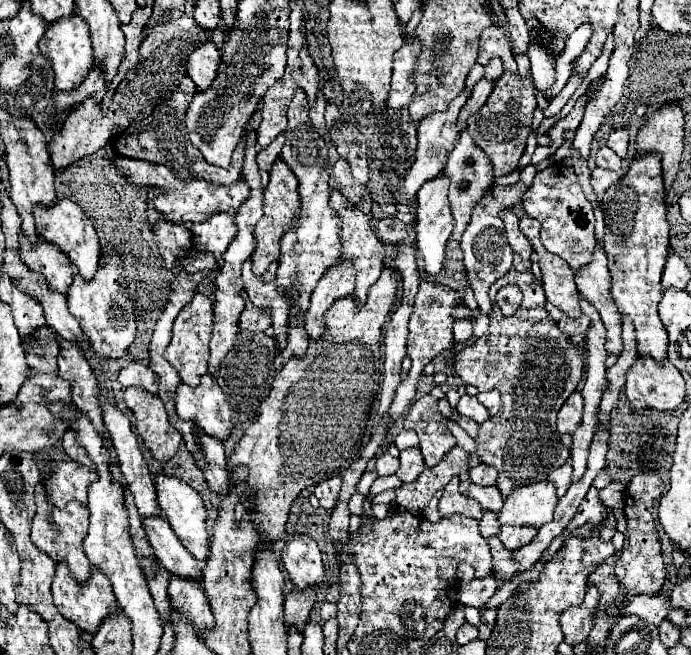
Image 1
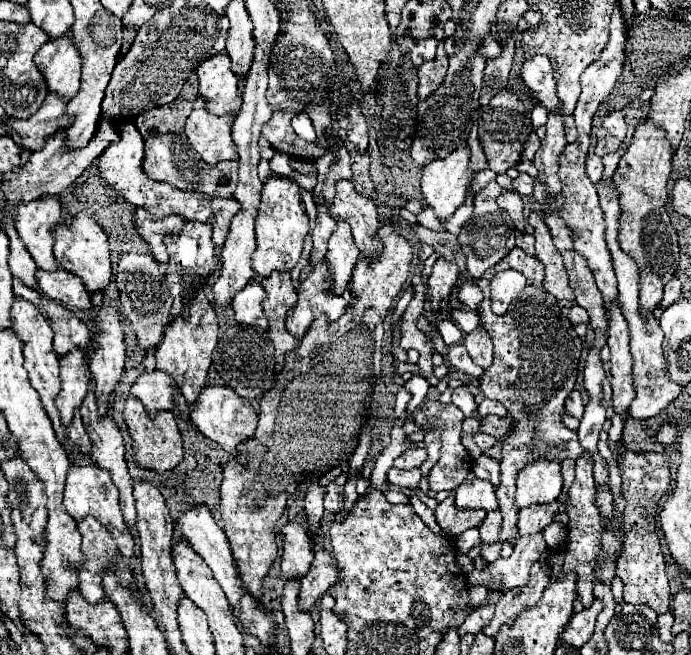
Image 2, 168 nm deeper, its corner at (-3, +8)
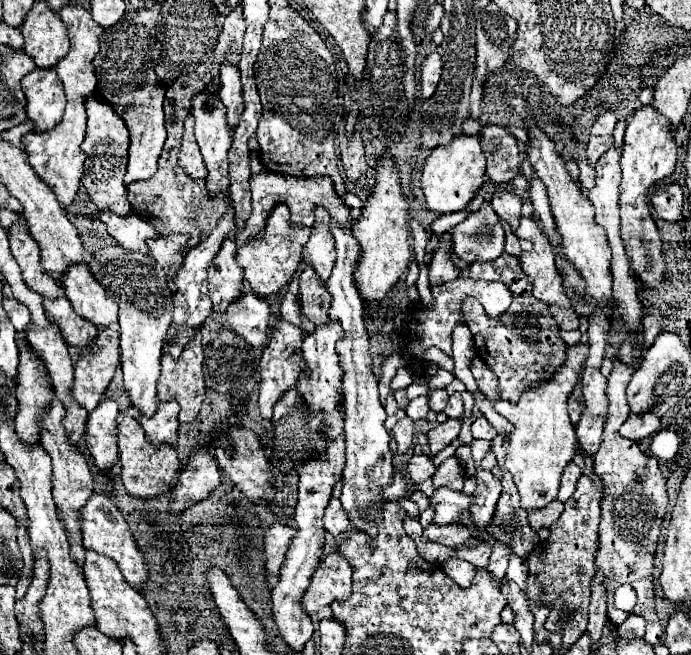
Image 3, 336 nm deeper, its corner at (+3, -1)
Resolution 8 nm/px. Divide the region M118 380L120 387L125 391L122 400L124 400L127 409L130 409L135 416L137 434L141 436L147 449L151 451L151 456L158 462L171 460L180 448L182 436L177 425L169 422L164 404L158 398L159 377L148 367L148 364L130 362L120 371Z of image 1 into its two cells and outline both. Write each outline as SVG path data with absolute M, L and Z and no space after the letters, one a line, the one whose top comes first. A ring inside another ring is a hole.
M130 362L120 371L118 380L123 390L134 387L158 395L159 377L148 367L148 364Z
M134 387L124 390L122 400L135 416L137 434L158 462L171 460L182 443L177 425L169 422L164 404L158 395Z

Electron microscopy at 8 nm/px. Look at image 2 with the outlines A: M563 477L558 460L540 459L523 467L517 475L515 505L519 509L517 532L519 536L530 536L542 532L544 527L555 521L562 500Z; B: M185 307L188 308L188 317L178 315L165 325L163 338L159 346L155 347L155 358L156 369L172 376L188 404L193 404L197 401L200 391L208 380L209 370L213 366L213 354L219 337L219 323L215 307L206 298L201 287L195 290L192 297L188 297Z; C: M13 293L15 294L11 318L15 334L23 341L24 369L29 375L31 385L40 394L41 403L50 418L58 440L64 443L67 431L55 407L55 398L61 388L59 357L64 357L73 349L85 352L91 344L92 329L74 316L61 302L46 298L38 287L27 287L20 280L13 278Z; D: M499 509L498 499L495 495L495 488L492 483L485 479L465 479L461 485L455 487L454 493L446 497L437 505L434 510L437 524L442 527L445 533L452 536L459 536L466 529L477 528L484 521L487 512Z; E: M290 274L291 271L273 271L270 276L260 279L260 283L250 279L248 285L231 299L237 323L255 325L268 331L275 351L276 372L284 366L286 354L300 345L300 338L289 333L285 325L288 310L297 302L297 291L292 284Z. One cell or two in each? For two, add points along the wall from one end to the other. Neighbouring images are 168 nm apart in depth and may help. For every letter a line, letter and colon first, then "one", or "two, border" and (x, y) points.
A: two, border (561, 497), (545, 504), (530, 504), (519, 509)
B: one
C: two, border (15, 294), (29, 300), (47, 319), (52, 331), (52, 348), (58, 357)
D: two, border (454, 493), (454, 503), (461, 509), (479, 507), (487, 511)
E: two, border (260, 283), (266, 294), (261, 301), (261, 306), (267, 321), (267, 329)

